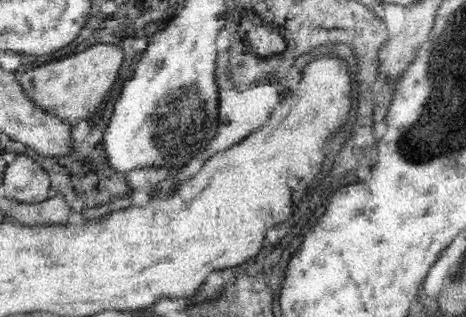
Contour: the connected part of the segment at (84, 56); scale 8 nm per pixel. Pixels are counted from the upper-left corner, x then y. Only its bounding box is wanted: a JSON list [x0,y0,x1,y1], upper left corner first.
[19,44,124,126]

